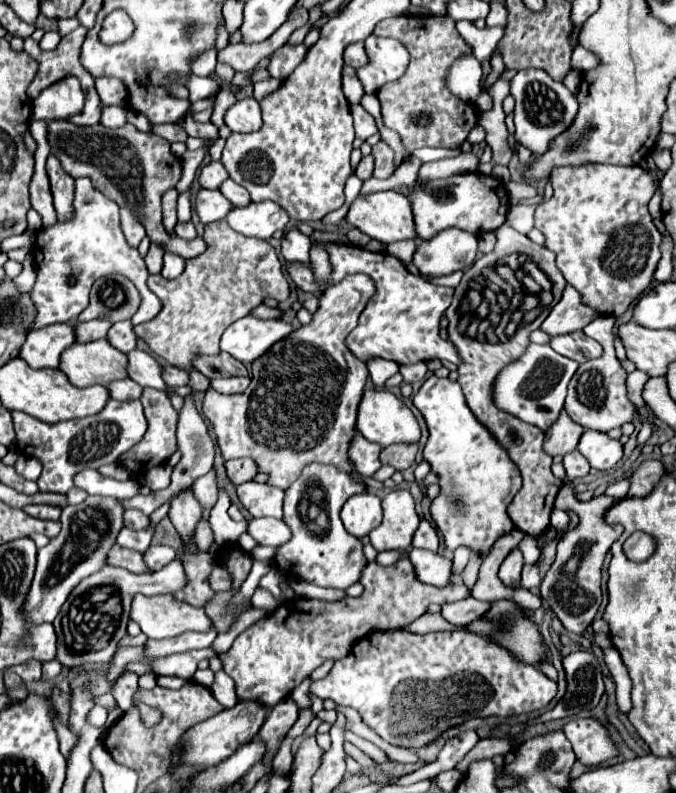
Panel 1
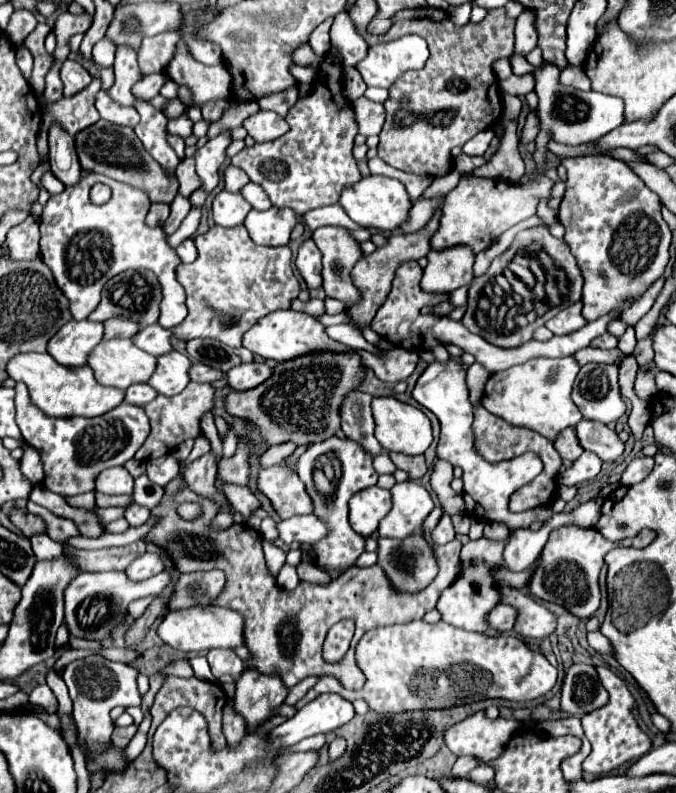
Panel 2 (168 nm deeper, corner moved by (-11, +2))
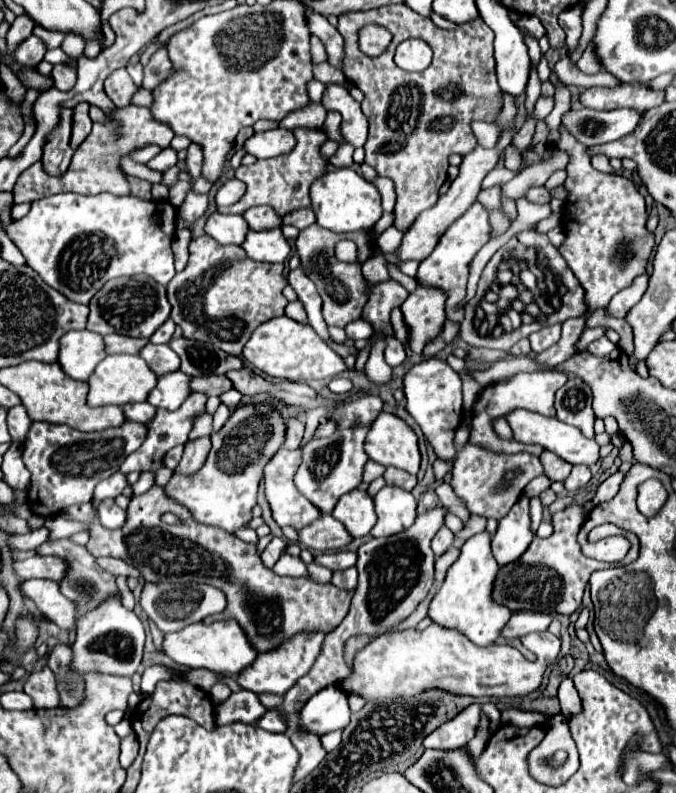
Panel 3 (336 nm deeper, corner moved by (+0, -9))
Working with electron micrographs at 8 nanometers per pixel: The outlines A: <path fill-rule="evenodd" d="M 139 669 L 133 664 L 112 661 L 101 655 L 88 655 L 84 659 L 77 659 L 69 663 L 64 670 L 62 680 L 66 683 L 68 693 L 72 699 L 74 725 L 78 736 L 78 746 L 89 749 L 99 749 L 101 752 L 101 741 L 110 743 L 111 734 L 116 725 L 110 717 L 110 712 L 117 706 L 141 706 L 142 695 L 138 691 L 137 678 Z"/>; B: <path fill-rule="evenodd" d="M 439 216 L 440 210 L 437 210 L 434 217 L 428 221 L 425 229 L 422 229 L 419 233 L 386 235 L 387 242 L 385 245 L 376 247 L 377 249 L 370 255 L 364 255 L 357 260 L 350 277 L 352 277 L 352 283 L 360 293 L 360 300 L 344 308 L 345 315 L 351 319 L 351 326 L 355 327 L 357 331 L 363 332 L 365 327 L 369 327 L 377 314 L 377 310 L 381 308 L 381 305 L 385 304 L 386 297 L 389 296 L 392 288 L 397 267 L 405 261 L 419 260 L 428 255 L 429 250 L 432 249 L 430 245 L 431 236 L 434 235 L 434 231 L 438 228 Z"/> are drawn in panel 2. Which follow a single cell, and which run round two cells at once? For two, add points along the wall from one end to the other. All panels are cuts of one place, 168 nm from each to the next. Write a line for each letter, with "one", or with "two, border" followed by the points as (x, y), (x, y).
A: one
B: one

